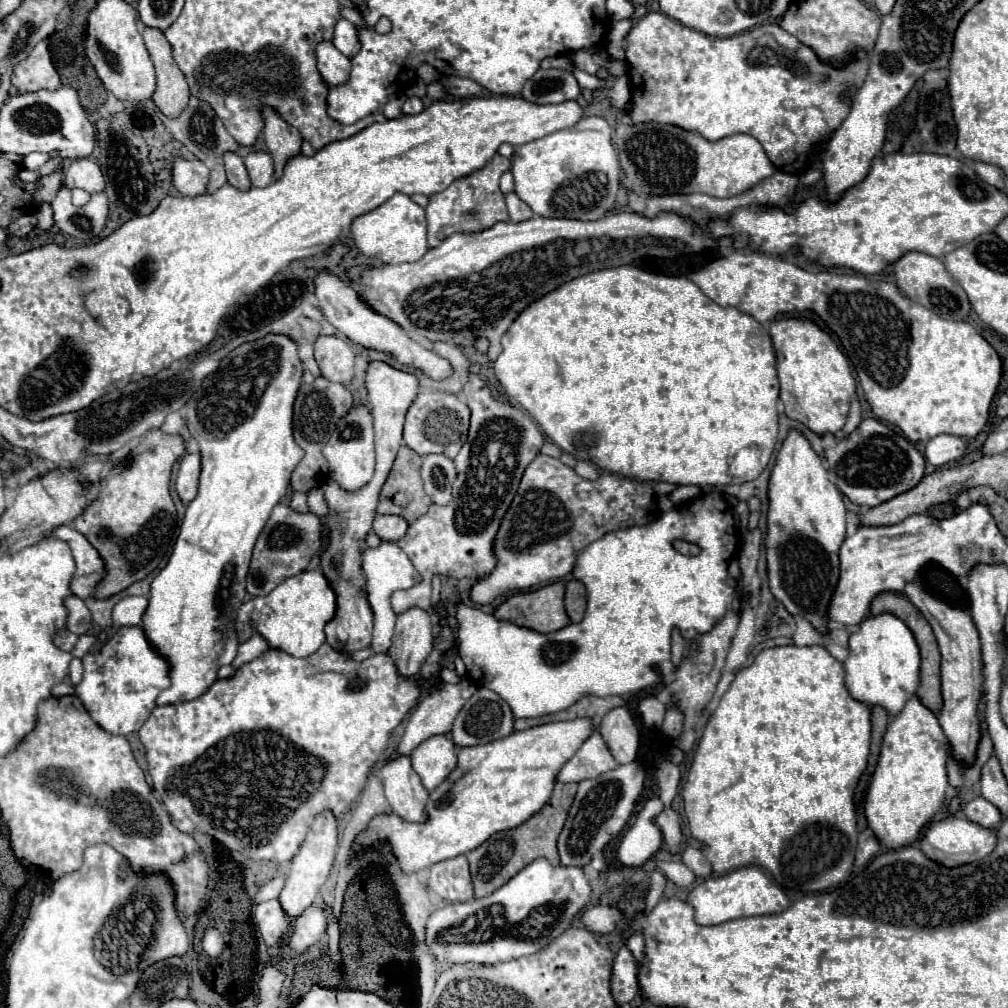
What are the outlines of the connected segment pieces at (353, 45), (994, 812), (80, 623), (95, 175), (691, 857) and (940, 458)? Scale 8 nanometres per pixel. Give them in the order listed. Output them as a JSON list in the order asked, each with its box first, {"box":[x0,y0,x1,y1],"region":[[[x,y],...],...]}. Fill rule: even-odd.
[{"box":[333,19,361,57],"region":[[[339,19],[339,23],[335,25],[335,37],[333,37],[333,45],[347,57],[355,57],[361,49],[361,41],[357,35],[357,29],[347,21],[347,19]]]},{"box":[963,797,1001,829],"region":[[[975,797],[973,801],[969,801],[963,807],[963,815],[969,821],[973,821],[973,823],[977,823],[981,827],[987,827],[987,829],[995,827],[1001,821],[999,809],[993,803],[989,803],[987,799],[983,799],[983,797]]]},{"box":[65,595,91,635],"region":[[[69,595],[65,599],[65,607],[67,607],[67,629],[75,635],[83,635],[87,629],[91,629],[91,613],[89,609],[85,607],[85,603],[75,597],[75,595]]]},{"box":[65,159,105,193],"region":[[[75,159],[69,163],[65,171],[65,187],[67,189],[83,189],[87,193],[103,193],[105,177],[101,167],[93,159]]]},{"box":[683,847,713,877],"region":[[[687,847],[683,851],[683,863],[699,877],[709,877],[713,873],[711,869],[711,863],[707,861],[707,857],[703,855],[703,851],[699,849],[693,849],[693,847]]]},{"box":[925,435,965,465],"region":[[[937,435],[925,445],[925,459],[931,465],[945,465],[949,461],[957,461],[965,455],[963,439],[955,435]]]}]

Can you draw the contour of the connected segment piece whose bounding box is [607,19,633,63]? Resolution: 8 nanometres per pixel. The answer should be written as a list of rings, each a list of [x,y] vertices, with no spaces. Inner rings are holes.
[[[623,19],[623,21],[617,21],[611,25],[611,31],[609,31],[609,37],[607,37],[607,51],[611,57],[617,57],[625,63],[625,55],[623,55],[623,41],[625,41],[625,35],[627,31],[631,29],[631,21],[629,19]]]

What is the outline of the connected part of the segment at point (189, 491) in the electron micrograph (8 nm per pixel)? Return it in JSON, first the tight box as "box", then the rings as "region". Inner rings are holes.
{"box":[175,453,201,505],"region":[[[199,453],[183,455],[175,487],[177,487],[177,493],[185,505],[197,495],[199,473],[201,473],[201,455]]]}

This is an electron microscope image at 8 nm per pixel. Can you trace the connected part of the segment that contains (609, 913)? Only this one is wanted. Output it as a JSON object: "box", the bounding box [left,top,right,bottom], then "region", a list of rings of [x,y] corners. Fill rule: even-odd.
{"box":[581,907,621,933],"region":[[[589,907],[581,913],[581,923],[593,933],[611,933],[621,919],[621,913],[613,907]]]}

